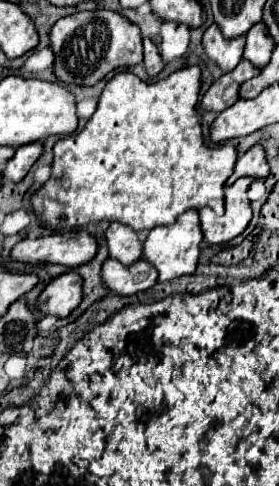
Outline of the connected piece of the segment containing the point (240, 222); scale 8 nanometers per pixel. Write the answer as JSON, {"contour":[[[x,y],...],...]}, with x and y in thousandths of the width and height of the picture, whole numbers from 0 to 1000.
{"contour":[[[867,364],[839,381],[803,385],[803,414],[810,414],[803,442],[781,447],[746,426],[724,426],[710,434],[717,438],[724,484],[753,504],[810,500],[810,496],[839,492],[846,484],[860,484],[882,471],[882,463],[903,447],[903,430],[896,430],[882,389],[903,372],[910,372],[903,364]]]}

